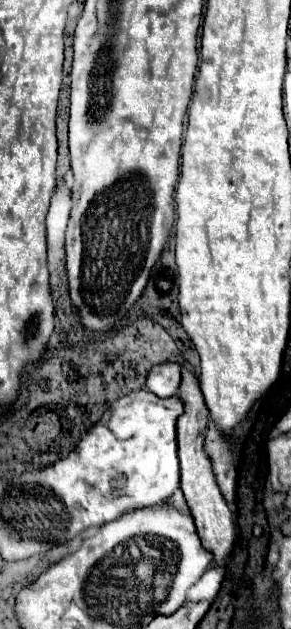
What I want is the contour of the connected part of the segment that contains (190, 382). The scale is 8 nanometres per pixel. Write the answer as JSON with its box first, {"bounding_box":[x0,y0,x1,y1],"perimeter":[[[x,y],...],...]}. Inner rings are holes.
{"bounding_box":[176,365,236,561],"perimeter":[[[182,365],[182,381],[178,387],[178,397],[184,403],[184,413],[178,417],[176,423],[176,439],[178,439],[178,459],[180,459],[180,487],[184,491],[186,503],[194,515],[198,535],[202,539],[202,545],[214,553],[214,561],[220,561],[228,557],[234,549],[236,541],[236,523],[232,519],[232,513],[226,505],[226,499],[222,497],[214,471],[212,461],[208,453],[204,451],[204,439],[206,439],[206,425],[208,425],[208,407],[204,401],[204,395],[200,391],[198,377],[194,369]]]}

